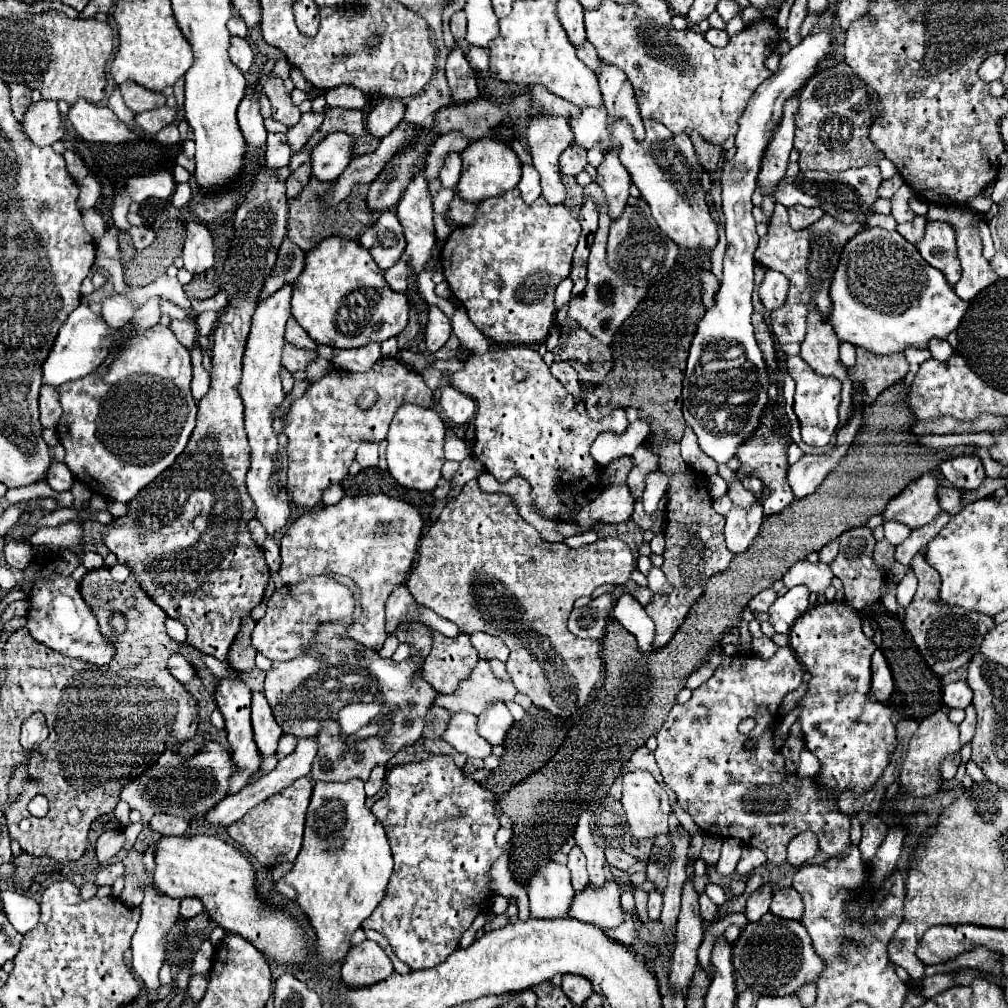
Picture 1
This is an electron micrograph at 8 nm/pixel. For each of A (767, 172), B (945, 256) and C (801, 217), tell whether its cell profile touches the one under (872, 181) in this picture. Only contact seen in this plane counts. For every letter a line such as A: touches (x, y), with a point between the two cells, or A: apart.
A: touches (776, 186)
B: apart
C: touches (807, 206)

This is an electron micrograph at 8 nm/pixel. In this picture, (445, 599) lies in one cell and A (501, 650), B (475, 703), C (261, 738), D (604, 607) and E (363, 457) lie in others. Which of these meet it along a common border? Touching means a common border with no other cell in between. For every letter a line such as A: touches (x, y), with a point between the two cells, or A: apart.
A: touches (495, 636)
B: touches (515, 686)
C: apart
D: touches (573, 633)
E: apart

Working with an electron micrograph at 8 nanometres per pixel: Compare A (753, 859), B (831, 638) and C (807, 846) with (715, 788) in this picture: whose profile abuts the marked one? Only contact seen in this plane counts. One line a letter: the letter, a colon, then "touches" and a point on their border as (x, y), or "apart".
A: touches (758, 849)
B: touches (796, 657)
C: touches (798, 834)

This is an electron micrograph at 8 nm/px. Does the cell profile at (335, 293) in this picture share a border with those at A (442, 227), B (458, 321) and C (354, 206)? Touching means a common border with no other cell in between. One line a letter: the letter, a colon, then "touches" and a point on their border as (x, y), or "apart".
A: apart
B: apart
C: touches (332, 236)

